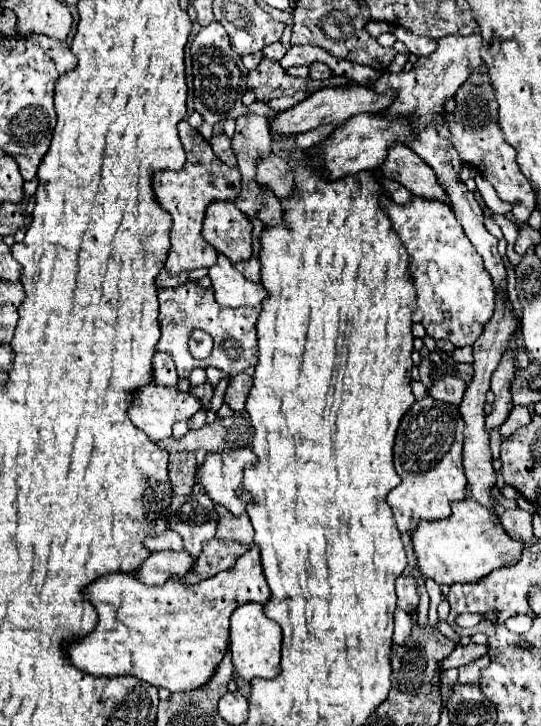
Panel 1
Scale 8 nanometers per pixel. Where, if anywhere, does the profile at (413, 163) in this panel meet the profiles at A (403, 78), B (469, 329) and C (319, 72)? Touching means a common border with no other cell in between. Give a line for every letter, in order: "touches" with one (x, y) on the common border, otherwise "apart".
A: touches (430, 168)
B: touches (430, 198)
C: apart

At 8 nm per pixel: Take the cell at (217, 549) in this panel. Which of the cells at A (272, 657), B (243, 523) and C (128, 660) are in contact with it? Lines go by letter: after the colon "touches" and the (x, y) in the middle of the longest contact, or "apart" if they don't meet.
A: apart
B: touches (232, 540)
C: touches (215, 574)

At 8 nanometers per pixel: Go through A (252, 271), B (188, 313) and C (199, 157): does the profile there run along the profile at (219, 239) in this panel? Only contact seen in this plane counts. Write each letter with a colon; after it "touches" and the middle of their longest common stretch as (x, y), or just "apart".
A: touches (243, 260)
B: apart
C: touches (203, 222)

